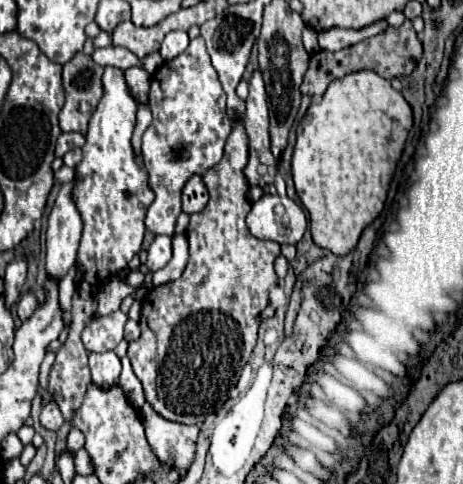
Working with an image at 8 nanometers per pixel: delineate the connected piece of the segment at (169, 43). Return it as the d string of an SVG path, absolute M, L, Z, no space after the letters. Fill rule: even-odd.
M177 30L177 32L169 32L169 34L165 36L161 48L159 48L159 54L161 54L163 60L173 60L175 56L183 54L187 46L189 46L189 36L187 36L187 32L179 32L179 30Z

